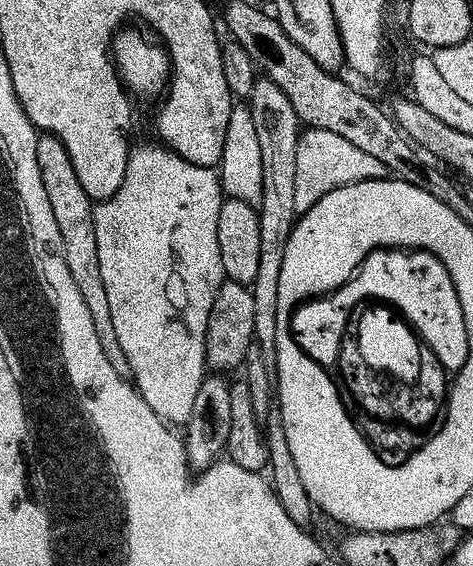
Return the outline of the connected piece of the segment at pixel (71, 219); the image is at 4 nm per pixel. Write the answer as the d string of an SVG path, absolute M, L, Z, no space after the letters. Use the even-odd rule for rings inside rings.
M46 132L39 134L37 140L37 168L41 168L41 184L45 184L45 196L49 196L49 208L53 208L53 216L57 219L57 229L61 232L61 244L65 264L69 264L69 276L77 283L81 297L89 308L89 316L93 316L93 328L97 328L97 340L101 340L101 349L109 356L109 364L117 368L121 375L128 373L127 357L121 352L121 343L117 341L117 331L113 329L113 316L109 312L109 300L105 293L105 280L101 280L101 260L97 260L97 232L95 231L95 212L93 199L81 188L81 180L73 168L73 160L69 152L65 152L65 144L57 140L57 136Z

